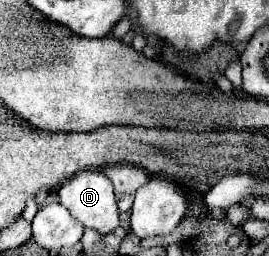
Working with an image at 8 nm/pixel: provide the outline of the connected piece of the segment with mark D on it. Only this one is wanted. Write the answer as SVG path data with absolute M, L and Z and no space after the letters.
M81 171L81 173L77 173L73 179L69 179L67 183L61 185L57 195L59 195L59 203L67 207L71 217L75 217L87 229L95 229L101 235L107 235L119 225L113 185L109 183L109 179L105 175L101 175L101 171Z

